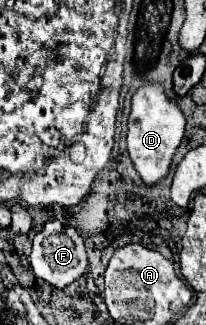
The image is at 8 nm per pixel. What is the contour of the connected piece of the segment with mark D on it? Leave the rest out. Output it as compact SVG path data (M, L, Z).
M144 84L132 96L132 112L128 118L128 152L144 184L160 182L168 170L178 144L184 138L186 118L176 102L172 102L162 84Z

